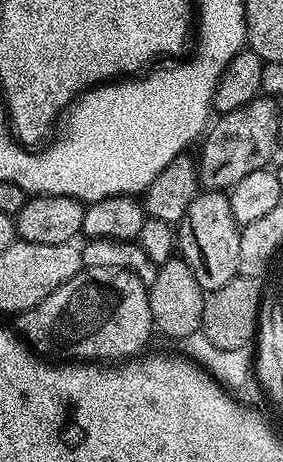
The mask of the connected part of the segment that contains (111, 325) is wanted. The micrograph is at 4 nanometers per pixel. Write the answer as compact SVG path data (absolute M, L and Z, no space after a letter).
M112 265L83 267L33 311L21 312L17 319L17 330L35 352L63 351L70 361L124 361L137 356L155 330L144 281L136 273Z

